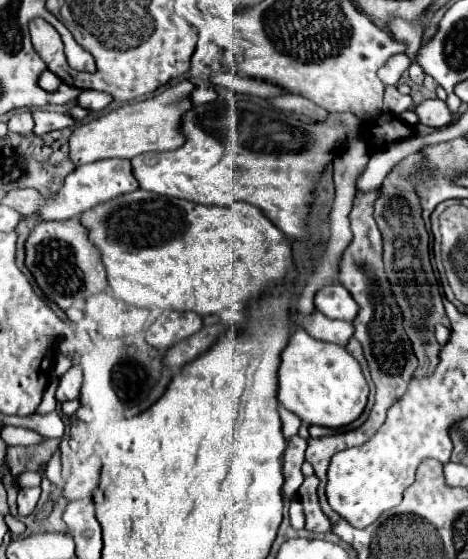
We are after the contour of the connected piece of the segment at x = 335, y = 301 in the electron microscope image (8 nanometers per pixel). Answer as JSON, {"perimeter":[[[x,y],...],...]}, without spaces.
{"perimeter":[[[327,285],[315,293],[315,307],[331,319],[353,321],[357,317],[357,303],[351,293],[341,285]]]}

